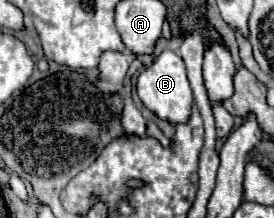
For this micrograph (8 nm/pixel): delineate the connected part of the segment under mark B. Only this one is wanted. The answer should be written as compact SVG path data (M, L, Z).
M170 49L162 51L158 55L158 59L146 71L142 71L138 75L136 89L138 89L138 95L144 103L144 107L150 109L152 113L156 113L158 119L174 123L174 125L186 123L190 119L194 97L192 97L192 89L190 89L190 83L188 83L188 77L186 77L184 61L174 51L170 51Z

